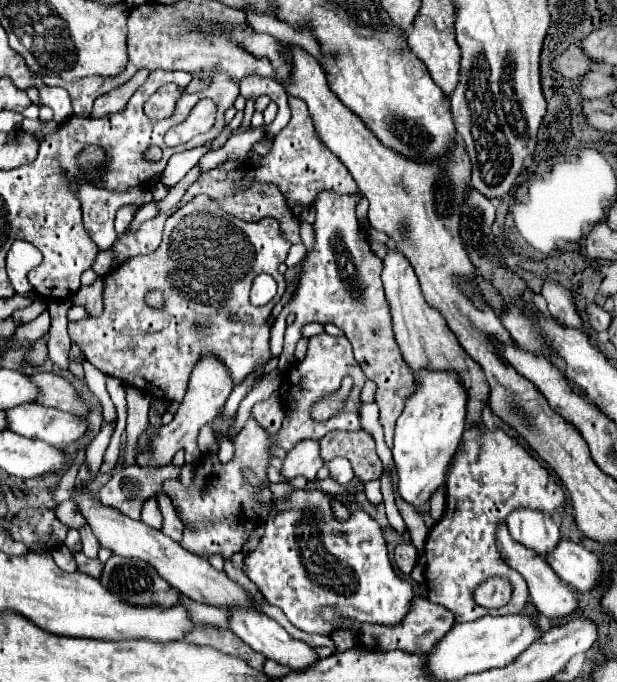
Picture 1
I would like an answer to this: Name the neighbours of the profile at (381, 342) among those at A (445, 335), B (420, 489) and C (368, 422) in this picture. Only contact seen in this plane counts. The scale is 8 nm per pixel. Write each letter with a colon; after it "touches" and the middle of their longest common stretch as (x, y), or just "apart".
A: touches (391, 319)
B: touches (403, 409)
C: touches (380, 420)

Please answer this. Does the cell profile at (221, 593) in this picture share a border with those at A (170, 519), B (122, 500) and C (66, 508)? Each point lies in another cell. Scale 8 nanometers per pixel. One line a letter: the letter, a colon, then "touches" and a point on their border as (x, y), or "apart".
A: touches (169, 536)
B: touches (116, 509)
C: touches (79, 510)

